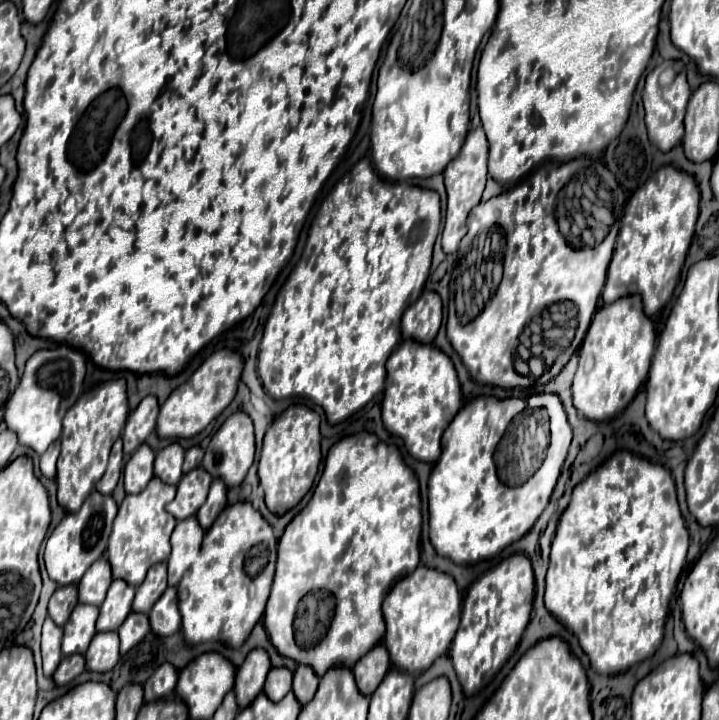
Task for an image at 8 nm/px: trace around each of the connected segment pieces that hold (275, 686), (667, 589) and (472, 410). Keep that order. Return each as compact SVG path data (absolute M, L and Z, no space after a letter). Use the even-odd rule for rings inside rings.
M271 668L267 674L267 682L265 682L263 692L273 702L279 702L291 690L291 678L293 678L293 674L289 668Z
M617 450L609 460L605 460L597 470L593 470L583 482L579 482L573 488L573 496L569 506L565 508L565 512L559 518L557 524L557 534L553 538L553 546L551 546L551 562L549 562L549 570L547 570L547 590L545 590L545 608L561 622L565 624L571 632L575 632L575 636L579 638L581 648L585 650L585 654L591 660L591 668L597 674L619 674L625 672L629 666L633 666L635 662L641 662L645 658L649 658L661 644L663 638L663 626L665 626L665 618L667 618L667 610L669 610L669 600L671 594L675 592L675 584L679 574L684 570L685 556L687 556L687 546L689 546L689 532L685 528L679 504L677 504L677 492L675 492L675 482L669 470L663 470L665 466L661 464L653 464L647 458L635 456L629 450Z
M557 394L505 400L479 396L465 404L443 432L443 454L435 462L428 482L429 538L437 554L451 558L455 564L471 564L501 552L527 534L551 498L569 444L571 426ZM527 406L545 406L549 410L551 444L545 464L521 488L505 488L497 478L493 454L511 418Z

